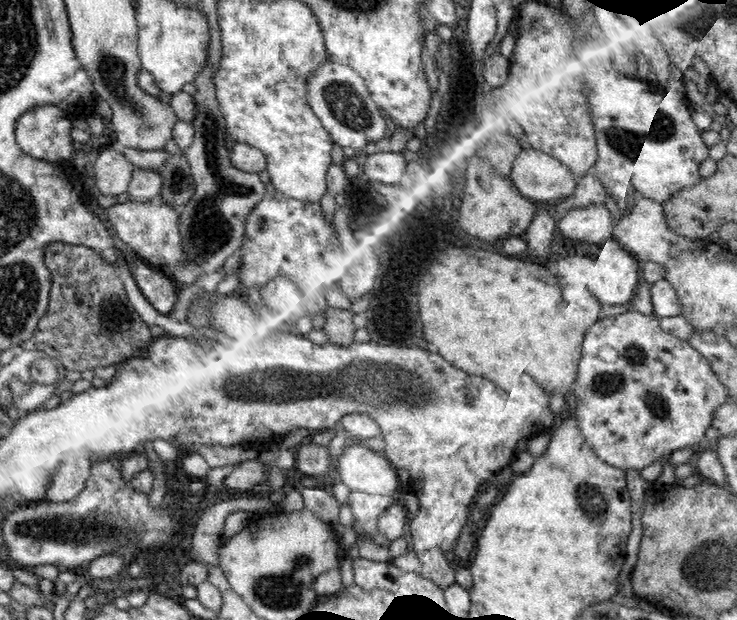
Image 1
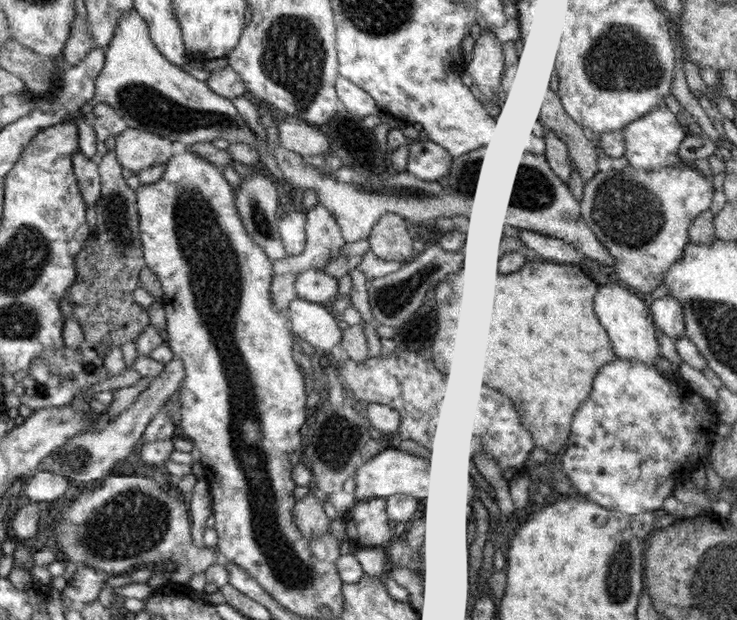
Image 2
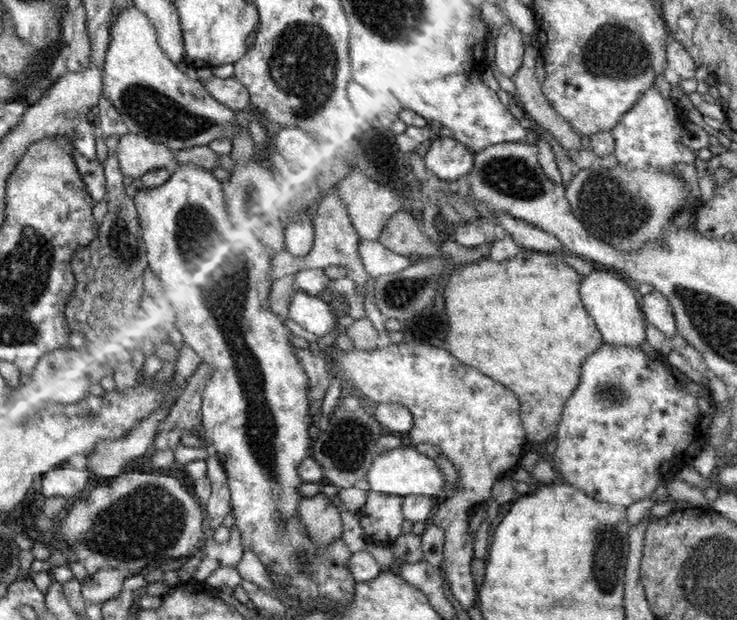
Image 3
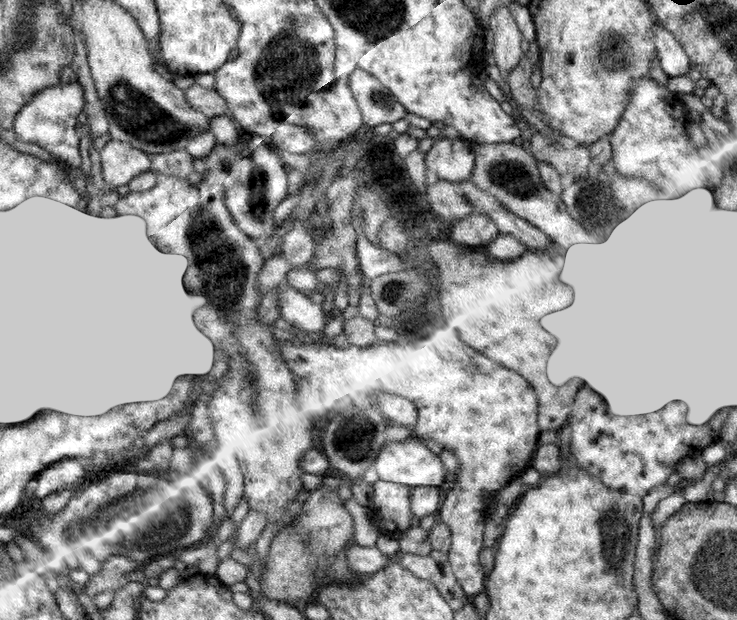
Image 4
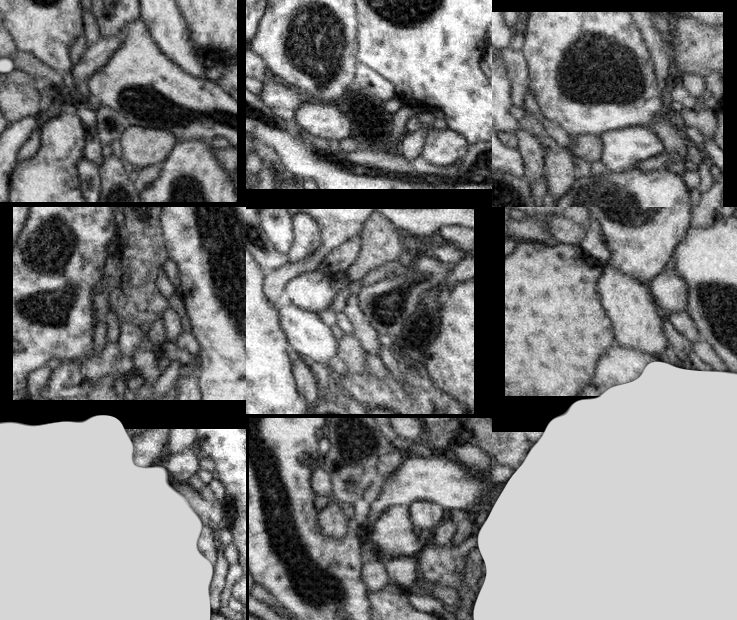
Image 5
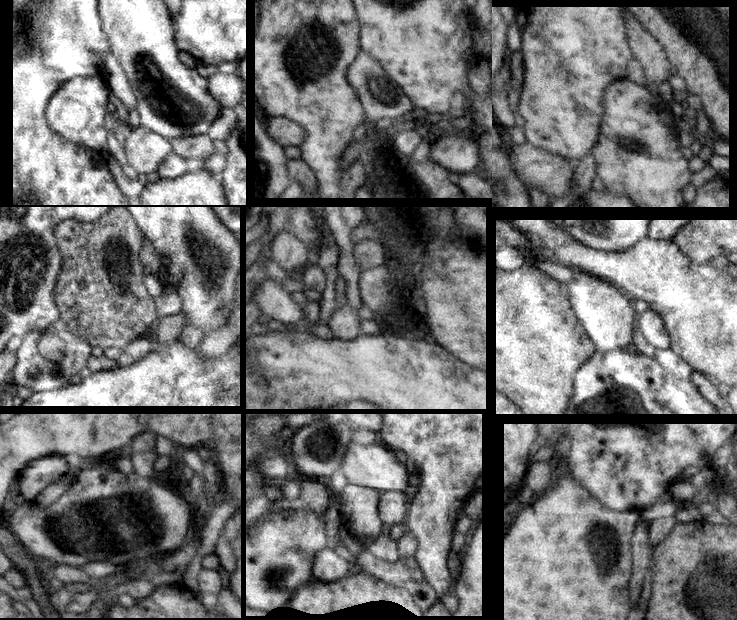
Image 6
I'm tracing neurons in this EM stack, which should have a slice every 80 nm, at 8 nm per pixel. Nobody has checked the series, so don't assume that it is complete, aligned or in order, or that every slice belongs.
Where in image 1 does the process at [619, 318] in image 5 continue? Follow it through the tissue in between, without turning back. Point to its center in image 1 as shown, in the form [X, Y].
[611, 273]

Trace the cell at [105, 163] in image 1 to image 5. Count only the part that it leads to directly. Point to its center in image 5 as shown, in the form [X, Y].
[144, 146]

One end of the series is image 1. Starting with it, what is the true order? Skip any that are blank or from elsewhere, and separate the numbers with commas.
1, 6, 4, 3, 2, 5

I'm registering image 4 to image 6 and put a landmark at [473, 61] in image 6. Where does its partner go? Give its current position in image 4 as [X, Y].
[469, 67]

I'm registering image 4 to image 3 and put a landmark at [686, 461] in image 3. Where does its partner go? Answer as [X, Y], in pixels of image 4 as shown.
[698, 454]

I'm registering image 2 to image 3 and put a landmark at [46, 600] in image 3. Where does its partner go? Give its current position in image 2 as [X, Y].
[21, 600]

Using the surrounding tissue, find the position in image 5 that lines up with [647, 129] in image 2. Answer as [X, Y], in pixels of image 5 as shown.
[623, 138]

